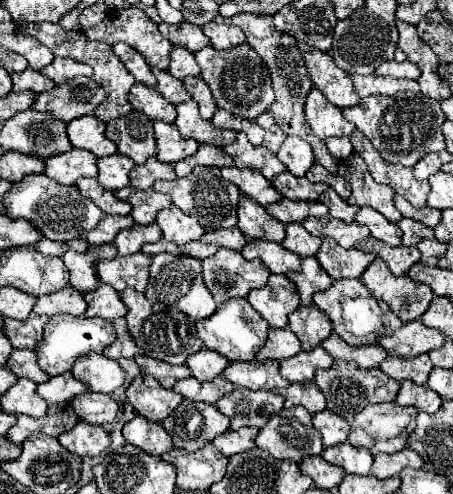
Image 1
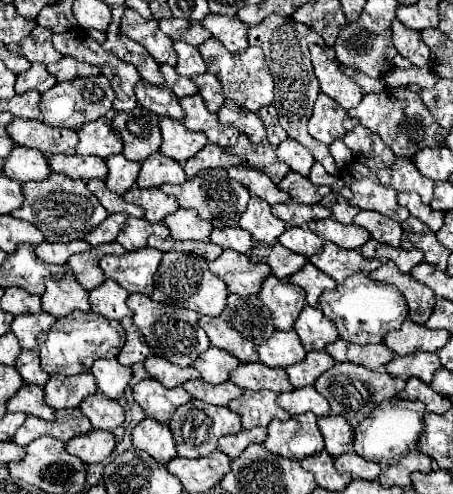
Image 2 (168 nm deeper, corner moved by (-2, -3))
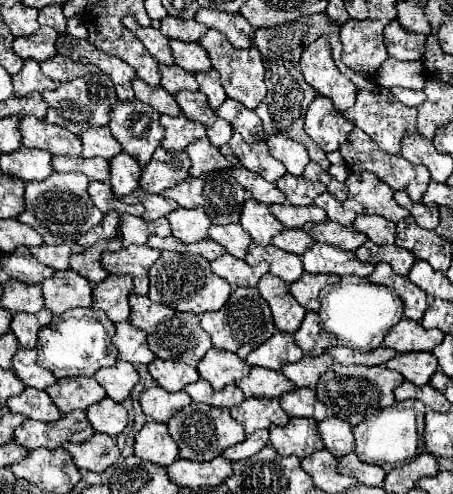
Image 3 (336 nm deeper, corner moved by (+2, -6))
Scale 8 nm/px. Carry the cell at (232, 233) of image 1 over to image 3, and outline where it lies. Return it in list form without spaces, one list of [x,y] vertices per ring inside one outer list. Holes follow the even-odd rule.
[[[236,223],[236,225],[224,225],[224,227],[212,225],[210,231],[208,231],[208,235],[216,243],[220,243],[236,259],[244,259],[246,253],[248,253],[248,245],[252,243],[250,235],[242,229],[240,223]]]

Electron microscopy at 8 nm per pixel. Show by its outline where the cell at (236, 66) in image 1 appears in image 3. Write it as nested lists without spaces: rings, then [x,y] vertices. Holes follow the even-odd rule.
[[[208,29],[202,37],[200,37],[200,45],[206,49],[212,67],[220,73],[220,83],[226,91],[228,97],[244,103],[248,109],[256,109],[260,105],[260,101],[266,97],[266,85],[264,85],[264,65],[262,65],[262,55],[258,51],[258,47],[248,47],[248,49],[236,49],[232,47],[232,43],[226,39],[226,35],[222,35],[216,29]]]

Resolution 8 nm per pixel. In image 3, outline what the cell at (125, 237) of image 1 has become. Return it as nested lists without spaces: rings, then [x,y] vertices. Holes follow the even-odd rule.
[[[128,213],[120,215],[120,225],[118,225],[118,235],[124,247],[136,243],[142,245],[146,243],[146,239],[150,235],[160,235],[160,237],[168,237],[170,235],[170,223],[166,217],[160,217],[152,223],[144,221],[142,217],[132,217]]]

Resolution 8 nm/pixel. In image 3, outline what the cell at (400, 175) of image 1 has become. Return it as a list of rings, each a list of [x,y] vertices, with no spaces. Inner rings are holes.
[[[354,127],[348,135],[348,141],[340,147],[340,155],[344,157],[346,165],[350,167],[350,171],[370,171],[370,173],[376,173],[384,183],[388,183],[394,191],[398,189],[404,189],[408,191],[408,195],[420,203],[422,201],[422,195],[430,183],[430,171],[428,167],[424,165],[412,165],[408,163],[402,155],[392,155],[392,153],[386,153],[382,151],[362,129]]]

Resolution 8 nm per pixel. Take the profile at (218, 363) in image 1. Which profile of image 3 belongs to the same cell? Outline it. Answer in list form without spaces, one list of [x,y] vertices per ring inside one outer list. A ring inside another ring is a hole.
[[[212,347],[198,363],[200,377],[206,379],[216,391],[244,379],[248,371],[250,371],[250,365],[244,363],[238,355],[232,355],[230,351],[222,351],[216,347]]]

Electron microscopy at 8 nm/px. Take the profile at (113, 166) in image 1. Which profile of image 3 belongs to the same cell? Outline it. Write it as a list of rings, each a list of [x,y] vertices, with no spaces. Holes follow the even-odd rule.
[[[122,151],[110,161],[110,183],[116,197],[136,191],[138,179],[140,179],[140,163],[132,159],[128,153]]]

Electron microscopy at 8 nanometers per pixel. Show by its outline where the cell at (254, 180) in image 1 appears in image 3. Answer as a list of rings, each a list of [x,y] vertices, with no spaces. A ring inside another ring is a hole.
[[[232,167],[230,173],[232,173],[232,177],[234,177],[248,193],[252,193],[252,197],[254,197],[256,201],[266,203],[266,205],[286,203],[284,193],[282,193],[276,185],[268,183],[262,175],[256,175],[256,173],[252,173],[252,171],[244,169],[244,167]]]

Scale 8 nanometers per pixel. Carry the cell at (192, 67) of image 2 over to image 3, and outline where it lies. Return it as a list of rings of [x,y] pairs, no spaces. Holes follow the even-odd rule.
[[[170,41],[172,53],[174,53],[174,61],[178,67],[182,67],[184,71],[190,73],[198,73],[198,71],[208,71],[210,59],[208,53],[204,51],[204,47],[200,43],[184,43],[184,41]]]

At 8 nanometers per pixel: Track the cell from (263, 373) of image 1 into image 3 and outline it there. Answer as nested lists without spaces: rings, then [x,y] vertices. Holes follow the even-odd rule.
[[[252,367],[250,375],[236,383],[246,397],[280,397],[294,389],[290,379],[284,377],[280,371]]]

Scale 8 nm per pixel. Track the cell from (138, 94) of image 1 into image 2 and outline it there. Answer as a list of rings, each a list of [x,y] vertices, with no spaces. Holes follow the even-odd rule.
[[[140,80],[136,84],[136,98],[138,104],[146,110],[154,112],[160,118],[172,118],[172,120],[184,120],[184,110],[178,102],[178,98],[166,88],[166,86],[152,86]]]

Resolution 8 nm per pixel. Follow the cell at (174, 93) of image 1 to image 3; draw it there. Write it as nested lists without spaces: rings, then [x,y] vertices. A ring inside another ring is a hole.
[[[160,65],[160,73],[162,73],[162,87],[170,93],[170,95],[176,95],[178,91],[182,89],[188,89],[188,91],[196,91],[198,89],[198,83],[194,79],[192,73],[180,69],[180,67],[174,67],[174,65]]]

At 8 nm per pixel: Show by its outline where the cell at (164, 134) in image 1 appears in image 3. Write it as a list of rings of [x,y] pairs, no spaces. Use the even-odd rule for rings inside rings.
[[[160,115],[160,123],[166,129],[162,147],[168,151],[182,151],[186,149],[188,143],[206,137],[206,127],[198,121],[188,119],[186,115],[178,115],[178,117]]]

